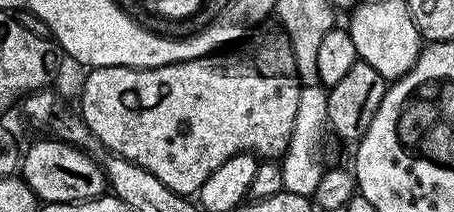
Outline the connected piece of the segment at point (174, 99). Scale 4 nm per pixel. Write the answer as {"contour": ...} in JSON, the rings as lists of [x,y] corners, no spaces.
{"contour":[[[273,27],[265,33],[256,33],[241,49],[236,49],[233,53],[224,53],[217,51],[209,53],[206,57],[190,59],[189,61],[179,61],[170,63],[162,67],[153,69],[131,69],[130,67],[92,67],[87,70],[88,78],[84,81],[84,90],[80,93],[80,105],[78,112],[80,118],[86,123],[86,127],[94,136],[101,146],[109,153],[115,153],[116,156],[126,159],[130,163],[138,163],[138,167],[146,167],[154,179],[159,179],[161,183],[166,183],[170,191],[183,193],[185,195],[199,194],[202,183],[226,163],[239,153],[251,153],[260,159],[280,159],[283,158],[284,152],[288,150],[290,135],[294,131],[295,120],[298,119],[298,97],[300,95],[300,78],[296,75],[296,59],[290,39],[279,28]]]}

